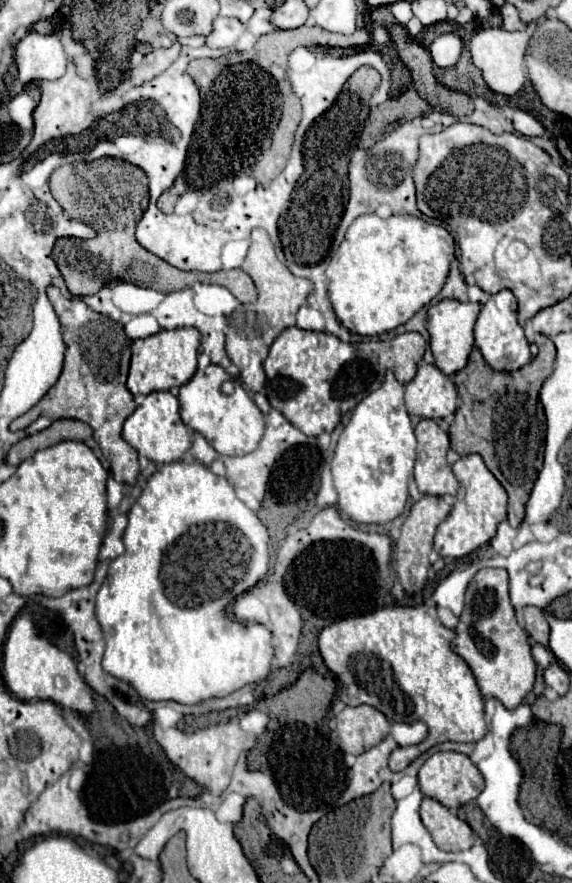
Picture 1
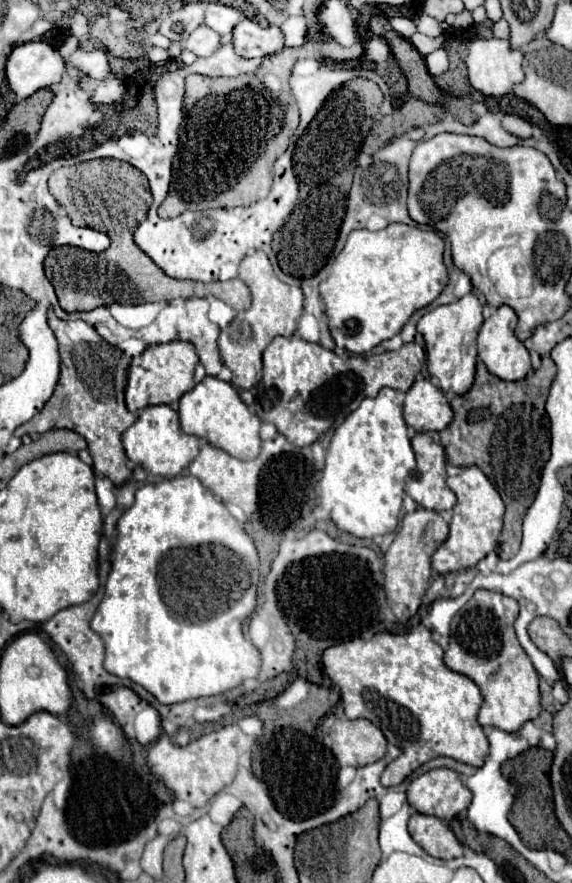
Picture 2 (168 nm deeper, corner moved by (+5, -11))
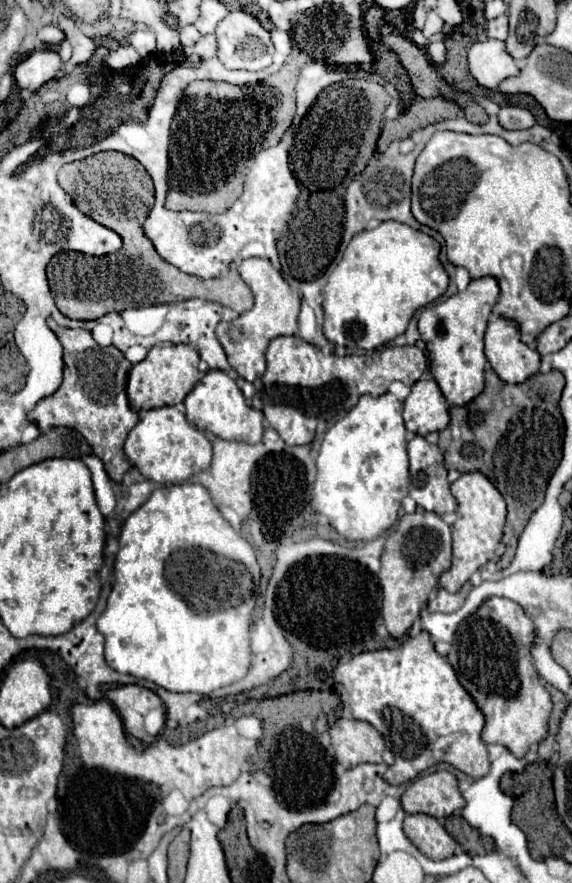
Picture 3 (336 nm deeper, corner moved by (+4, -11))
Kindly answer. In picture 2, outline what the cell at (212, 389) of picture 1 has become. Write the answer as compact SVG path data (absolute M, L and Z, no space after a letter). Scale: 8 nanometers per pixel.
M207 375L201 383L197 383L189 393L185 393L181 397L179 419L181 419L181 429L187 435L195 435L199 439L205 439L213 447L225 451L227 455L231 455L235 459L249 461L249 459L255 459L259 455L261 421L241 401L241 397L237 395L237 391L231 383L225 383L217 377Z

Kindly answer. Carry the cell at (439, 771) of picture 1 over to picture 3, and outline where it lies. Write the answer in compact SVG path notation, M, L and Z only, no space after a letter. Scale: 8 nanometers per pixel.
M436 771L412 781L402 793L402 809L406 813L426 813L436 819L452 815L464 807L464 797L458 791L458 781L448 771Z

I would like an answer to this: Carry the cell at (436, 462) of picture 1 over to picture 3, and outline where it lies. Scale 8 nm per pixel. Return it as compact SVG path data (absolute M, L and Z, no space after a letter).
M416 435L408 443L410 457L410 497L426 511L444 515L456 511L456 499L450 493L450 483L444 469L442 453L436 445Z

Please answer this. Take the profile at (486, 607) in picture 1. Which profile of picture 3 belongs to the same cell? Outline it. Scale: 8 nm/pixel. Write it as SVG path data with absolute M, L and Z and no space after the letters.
M492 597L458 627L452 651L448 653L448 663L454 667L460 685L468 691L468 695L474 699L474 703L486 717L482 741L486 745L500 743L518 759L528 753L530 745L540 743L548 737L548 719L552 711L550 693L540 683L540 675L530 655L534 639L536 639L536 627L532 619L524 613L524 609L510 599Z

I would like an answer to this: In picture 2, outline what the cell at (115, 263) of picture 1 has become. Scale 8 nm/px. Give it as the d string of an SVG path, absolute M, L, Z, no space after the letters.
M95 159L73 167L61 167L49 177L49 191L55 201L65 207L73 225L107 233L111 239L109 249L101 253L49 251L45 257L45 269L51 269L51 281L63 311L91 311L111 303L137 305L147 301L171 301L187 297L217 297L231 305L235 311L245 311L251 307L251 293L247 293L247 285L243 285L243 281L229 279L213 281L207 285L197 281L179 281L167 277L135 245L127 215L133 217L137 211L136 218L140 220L151 205L151 191L147 177L129 163L117 159Z

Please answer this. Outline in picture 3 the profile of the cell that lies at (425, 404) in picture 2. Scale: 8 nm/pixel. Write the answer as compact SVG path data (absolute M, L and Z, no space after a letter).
M416 381L404 401L404 423L410 433L428 435L448 427L450 415L446 399L436 381Z

